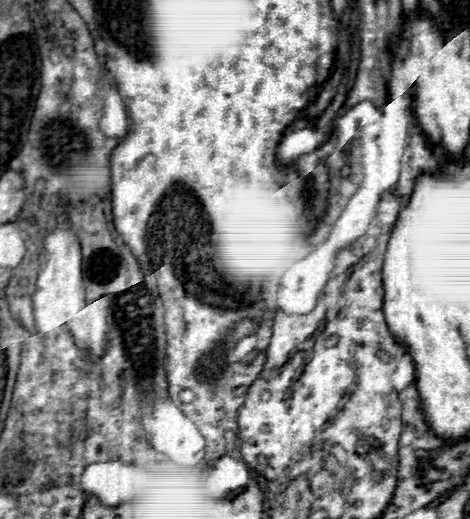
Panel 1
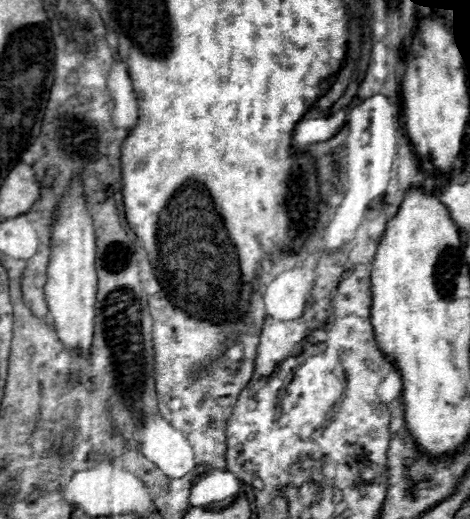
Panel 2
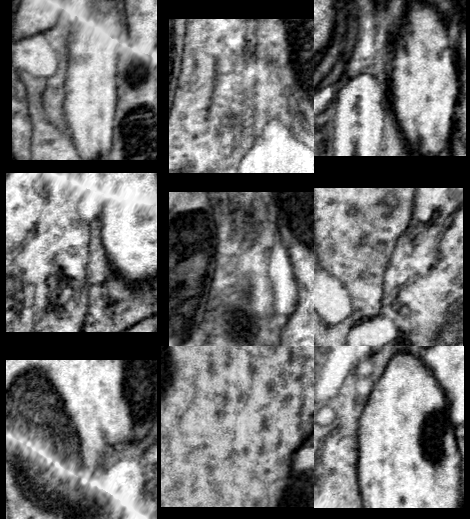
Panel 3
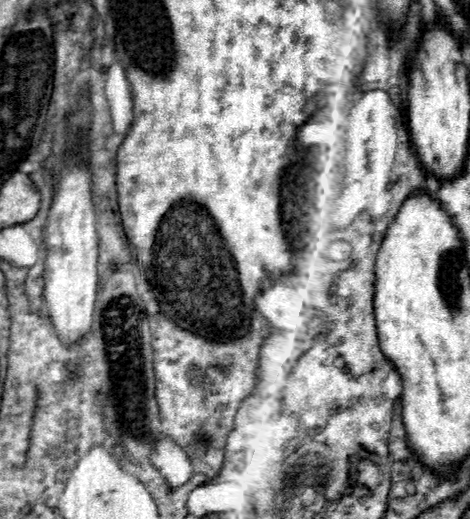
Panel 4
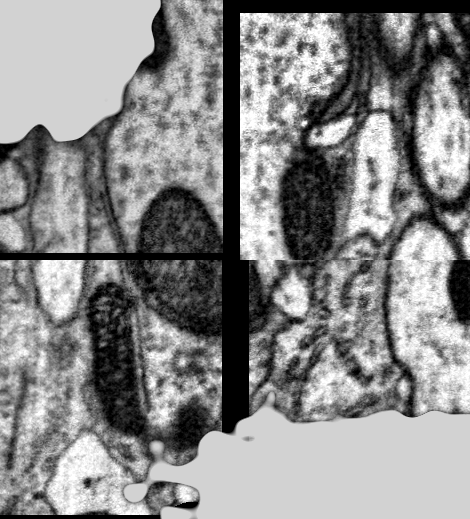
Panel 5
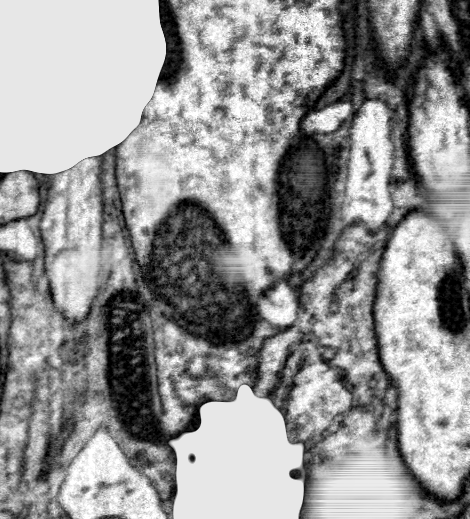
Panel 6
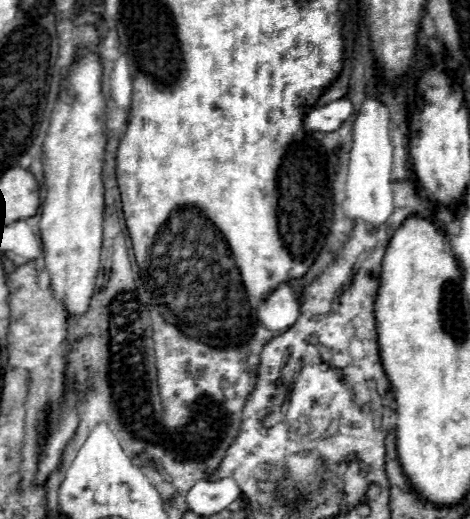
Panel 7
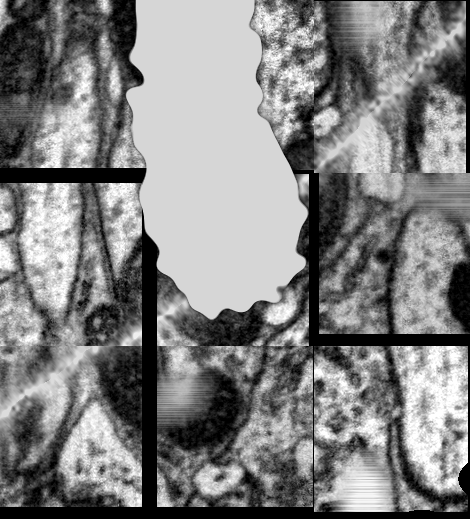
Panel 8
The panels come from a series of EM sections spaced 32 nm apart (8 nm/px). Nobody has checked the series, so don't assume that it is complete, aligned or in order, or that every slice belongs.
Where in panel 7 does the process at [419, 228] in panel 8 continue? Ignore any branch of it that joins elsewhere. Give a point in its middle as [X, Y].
[446, 429]

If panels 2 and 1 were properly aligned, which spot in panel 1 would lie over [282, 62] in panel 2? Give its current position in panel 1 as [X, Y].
[270, 71]

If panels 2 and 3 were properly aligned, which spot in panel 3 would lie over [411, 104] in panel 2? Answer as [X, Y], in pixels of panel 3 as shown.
[399, 82]

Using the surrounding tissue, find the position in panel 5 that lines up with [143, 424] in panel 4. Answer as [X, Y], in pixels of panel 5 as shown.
[131, 412]

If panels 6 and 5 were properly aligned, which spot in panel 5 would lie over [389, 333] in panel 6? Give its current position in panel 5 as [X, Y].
[402, 327]

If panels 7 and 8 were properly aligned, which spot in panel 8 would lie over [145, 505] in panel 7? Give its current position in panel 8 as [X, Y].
[137, 487]

